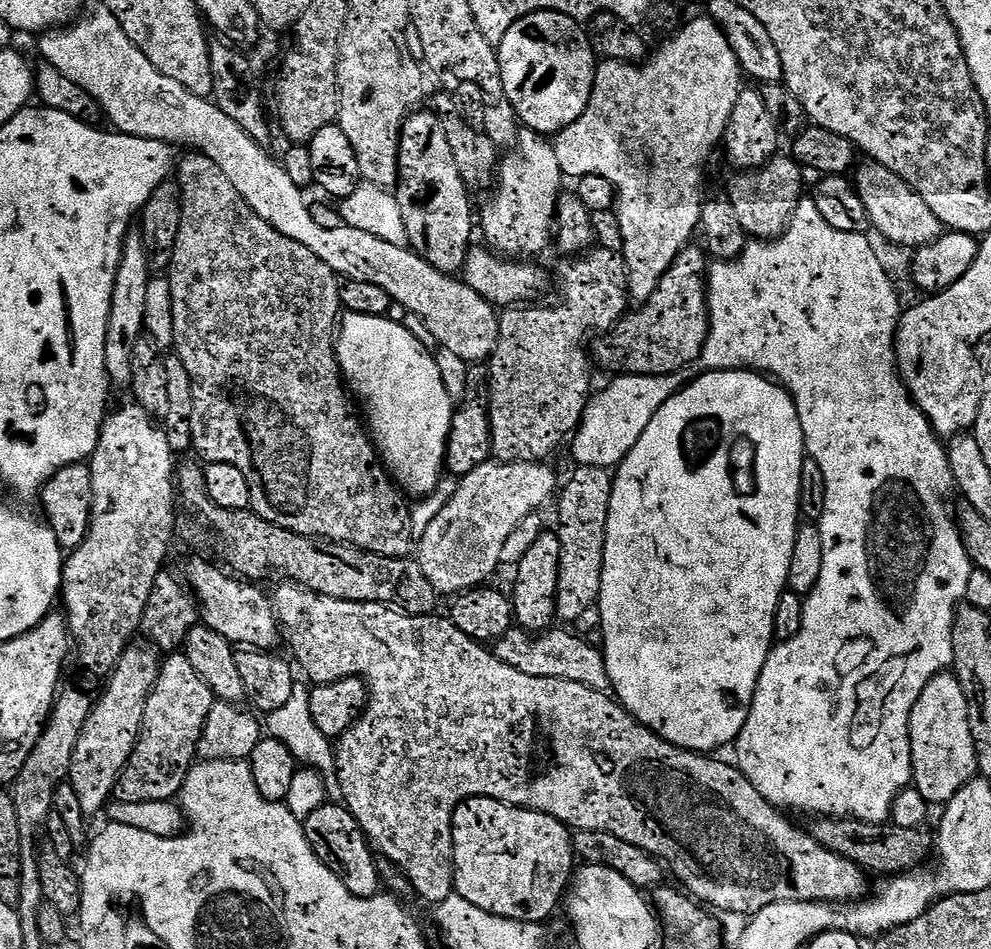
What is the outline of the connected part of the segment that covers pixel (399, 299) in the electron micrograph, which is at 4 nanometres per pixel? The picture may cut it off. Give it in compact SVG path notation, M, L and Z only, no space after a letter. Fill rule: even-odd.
M107 10L99 11L89 20L81 19L71 26L43 33L39 37L40 52L47 63L53 64L57 70L62 70L66 78L82 86L86 94L90 94L90 98L98 102L101 113L107 119L108 116L112 119L111 127L115 131L123 132L125 136L137 140L161 140L173 146L185 144L188 150L195 149L197 153L209 156L218 166L218 170L222 170L222 174L230 178L230 186L238 190L240 199L246 201L250 210L254 210L254 214L262 218L262 222L270 222L270 226L274 226L278 234L294 238L294 242L306 246L306 250L312 251L313 254L318 254L318 258L322 258L322 262L326 262L326 266L330 266L330 270L334 270L337 277L371 282L373 286L386 290L392 302L401 303L409 313L417 315L426 324L441 349L456 354L459 359L484 362L491 357L492 351L496 349L500 329L500 317L493 305L483 300L463 279L440 272L417 252L412 251L411 247L403 243L395 244L392 241L395 239L385 238L368 228L345 226L338 230L326 230L318 226L318 222L314 222L312 217L309 201L304 201L305 193L296 185L294 178L286 174L283 163L268 153L269 149L265 145L254 142L254 138L250 138L250 134L246 134L246 130L242 130L242 126L238 126L234 118L226 118L226 114L222 114L222 110L211 99L186 90L186 86L182 86L182 82L174 82L174 78L166 78L166 74L159 72L150 62L150 58L146 58L146 54L142 54L142 50L138 50L138 46L130 42L126 30L118 22L118 18L114 18L114 14Z

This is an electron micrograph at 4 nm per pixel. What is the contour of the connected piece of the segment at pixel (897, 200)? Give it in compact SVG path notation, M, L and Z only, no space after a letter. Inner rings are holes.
M864 162L855 169L854 183L856 193L862 198L862 206L866 206L869 225L875 232L882 234L884 239L897 243L898 246L906 246L915 250L934 242L942 234L942 225L938 218L934 218L934 210L930 210L930 206L922 202L920 195L905 180L898 178L898 174L894 174L894 170L886 170L886 166L875 162Z

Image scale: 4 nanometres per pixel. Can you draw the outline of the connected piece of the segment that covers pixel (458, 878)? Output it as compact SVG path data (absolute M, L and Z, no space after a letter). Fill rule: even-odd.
M472 796L469 800L462 801L452 815L452 882L455 895L466 898L466 902L470 902L470 906L478 906L478 910L486 910L495 916L521 920L523 924L540 924L556 907L561 907L569 890L569 883L574 873L572 838L573 833L568 825L558 822L558 818L554 818L550 814L542 814L529 808L517 808L515 804L503 804L501 800L495 800L489 796Z

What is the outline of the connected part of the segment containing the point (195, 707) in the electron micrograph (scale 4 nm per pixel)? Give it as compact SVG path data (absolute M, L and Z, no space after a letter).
M177 650L161 663L158 682L146 702L144 721L140 727L140 737L136 740L136 748L120 775L120 783L114 793L115 799L122 802L158 802L159 800L176 800L184 791L184 783L188 773L193 771L200 746L200 735L204 733L206 714L210 714L214 697L210 686L198 678L198 670L190 666L183 651Z

